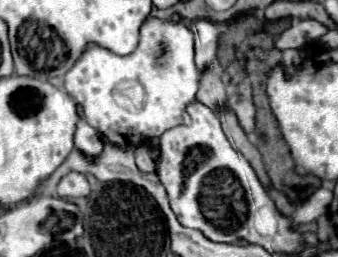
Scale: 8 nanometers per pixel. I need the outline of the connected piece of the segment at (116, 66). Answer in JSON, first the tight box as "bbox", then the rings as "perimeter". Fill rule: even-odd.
{"bbox":[64,17,200,149],"perimeter":[[[148,17],[140,27],[140,43],[130,55],[116,55],[100,45],[86,45],[82,57],[64,75],[64,89],[76,99],[84,111],[84,119],[96,131],[102,133],[106,143],[120,145],[122,149],[142,145],[176,125],[188,125],[190,117],[186,107],[196,101],[196,91],[200,87],[200,73],[194,65],[194,41],[192,31],[180,21],[172,23],[158,17]]]}

